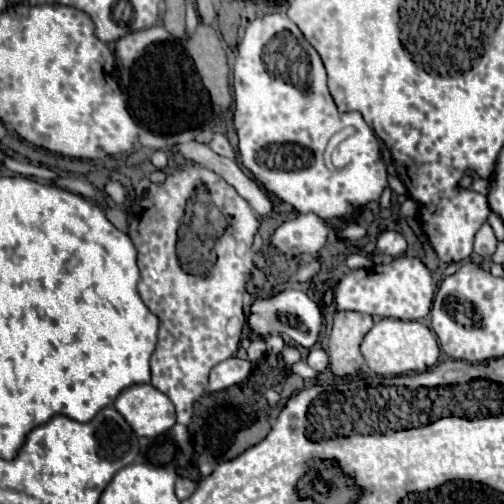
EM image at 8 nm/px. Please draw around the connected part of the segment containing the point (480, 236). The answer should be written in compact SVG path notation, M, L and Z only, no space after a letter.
M485 222L479 232L475 234L475 252L479 252L481 256L491 256L497 248L497 238L495 238L495 232L493 228Z

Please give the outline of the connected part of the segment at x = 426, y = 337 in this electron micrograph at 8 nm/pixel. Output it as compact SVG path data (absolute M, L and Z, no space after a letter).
M383 318L367 332L361 344L361 354L365 356L365 362L373 372L381 376L399 376L407 372L425 372L433 368L439 360L439 344L435 334L431 334L431 330L421 322Z

